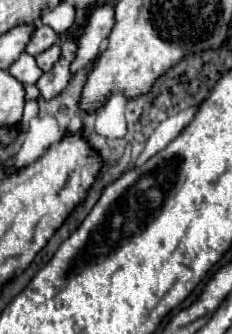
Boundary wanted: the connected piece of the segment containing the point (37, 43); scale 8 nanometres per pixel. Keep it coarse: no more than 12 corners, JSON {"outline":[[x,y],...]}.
{"outline":[[36,22],[26,52],[36,54],[48,50],[60,40],[50,26]]}

